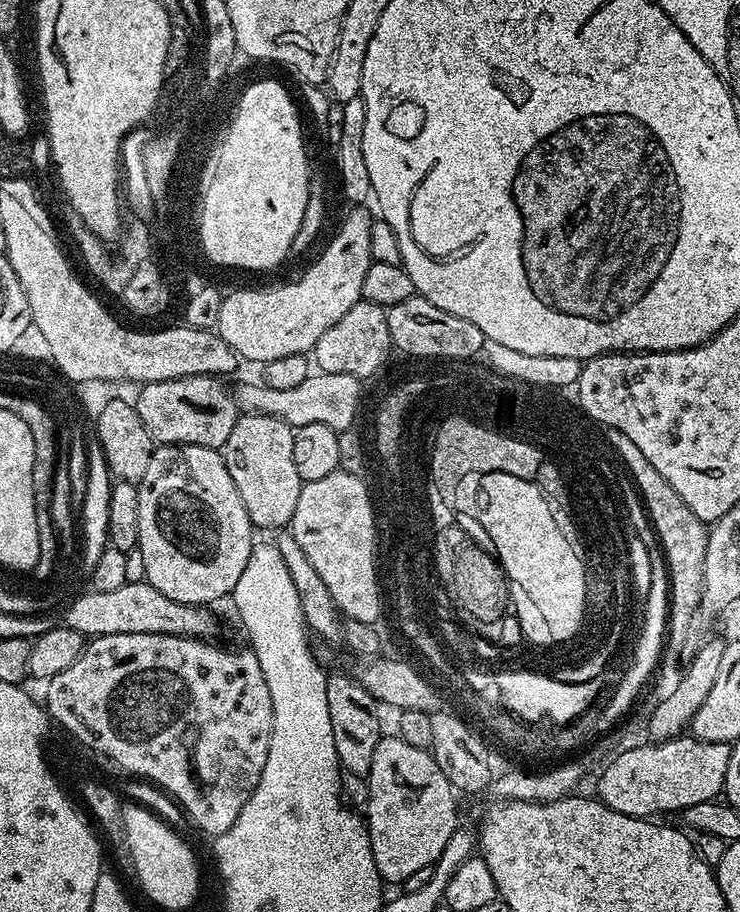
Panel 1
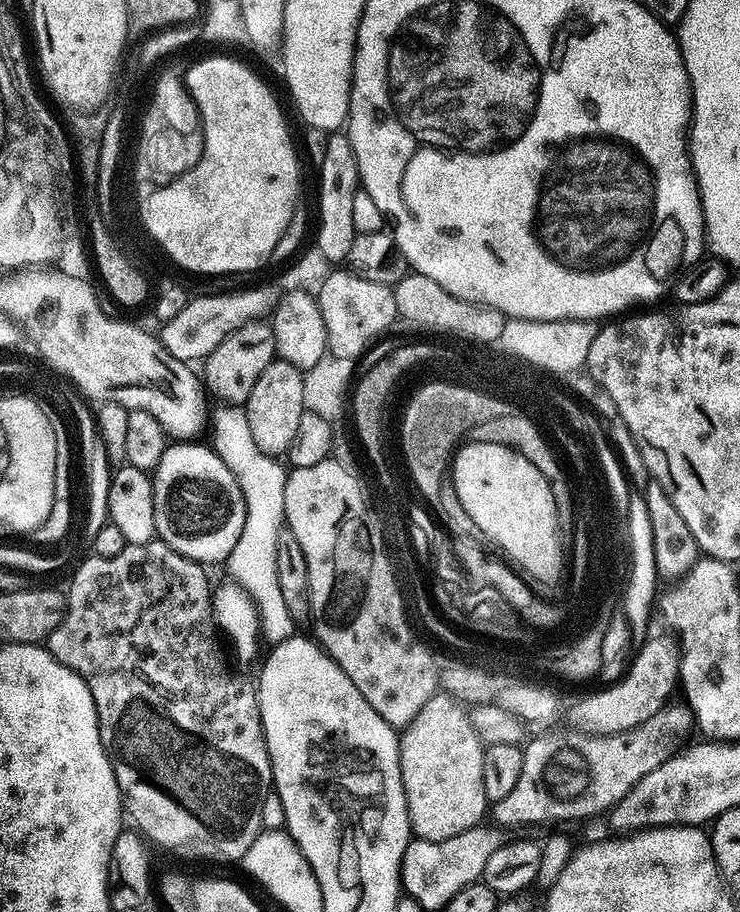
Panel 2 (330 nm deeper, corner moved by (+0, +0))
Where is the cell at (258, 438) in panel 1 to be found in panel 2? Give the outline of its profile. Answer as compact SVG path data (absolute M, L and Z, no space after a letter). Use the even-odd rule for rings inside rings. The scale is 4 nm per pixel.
M277 358L270 366L266 366L266 370L262 370L258 382L254 382L254 390L250 390L248 403L243 405L242 410L250 422L250 434L254 436L258 450L267 456L283 457L294 442L294 434L298 434L298 422L305 412L304 375L301 369L290 366L290 362Z

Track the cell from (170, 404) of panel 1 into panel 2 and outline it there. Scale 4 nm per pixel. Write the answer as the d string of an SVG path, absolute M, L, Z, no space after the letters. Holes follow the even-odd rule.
M254 320L226 337L207 356L202 364L202 380L213 397L216 395L218 399L224 400L220 402L228 406L243 406L248 403L250 390L254 390L254 382L258 382L262 370L266 370L266 366L270 366L275 359L276 343L271 323Z

